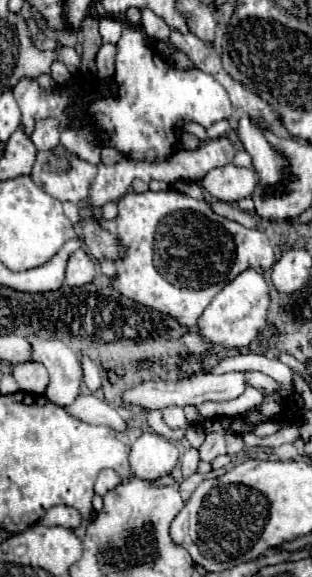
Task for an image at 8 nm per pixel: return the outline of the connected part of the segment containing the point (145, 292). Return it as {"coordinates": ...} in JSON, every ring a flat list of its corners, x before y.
{"coordinates":[[147,190,143,194,127,192,117,202,117,208,117,218,101,220,101,228,117,236,119,244,125,246,125,256,121,256,121,260,115,260,117,276,115,280,111,280,113,288,123,296,129,296,131,300,137,300,139,304,173,316,183,328,193,328,201,312,215,298,215,294,221,292,221,288,229,284,237,274,241,274,247,268,267,270,277,260,273,246,263,232,249,230,233,220,217,216,207,200,195,200,177,190]]}

